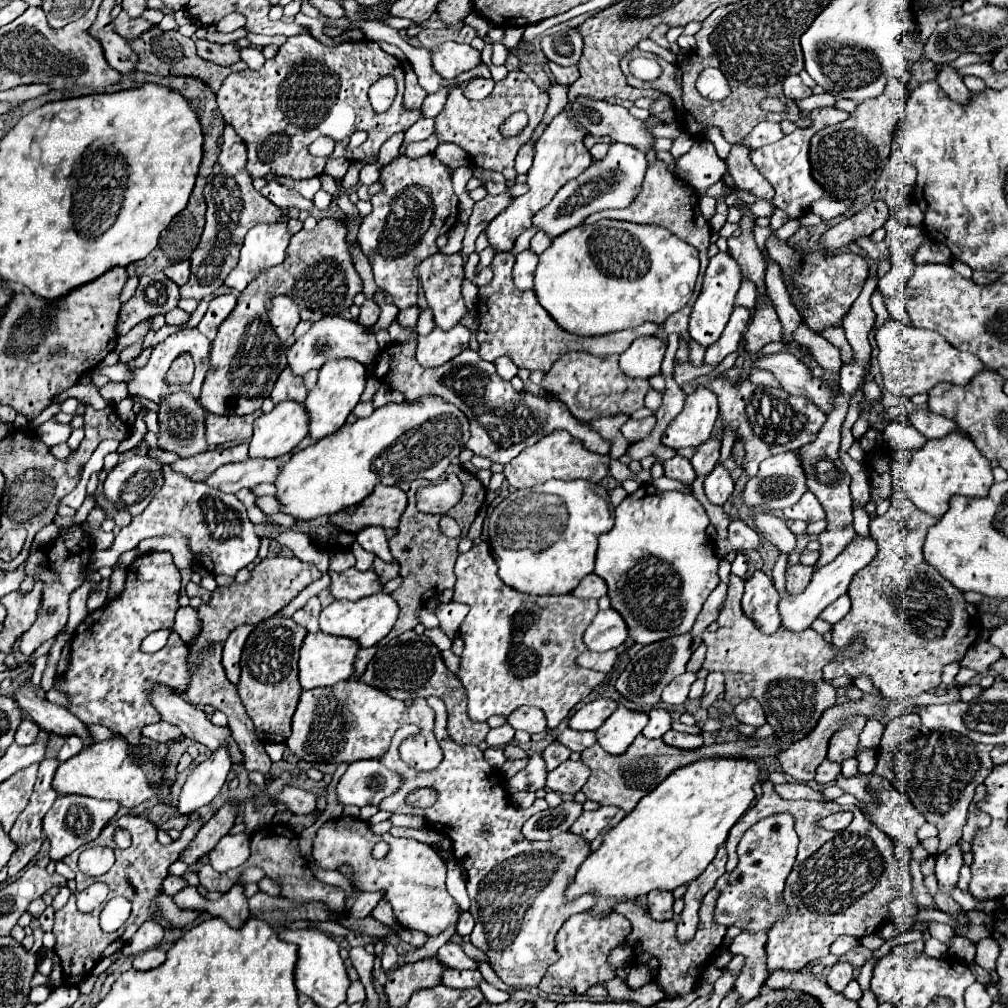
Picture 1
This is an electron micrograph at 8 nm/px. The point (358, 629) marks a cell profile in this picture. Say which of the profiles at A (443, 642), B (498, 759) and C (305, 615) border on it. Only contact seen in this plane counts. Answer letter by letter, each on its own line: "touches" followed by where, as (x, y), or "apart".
A: apart
B: apart
C: touches (318, 619)

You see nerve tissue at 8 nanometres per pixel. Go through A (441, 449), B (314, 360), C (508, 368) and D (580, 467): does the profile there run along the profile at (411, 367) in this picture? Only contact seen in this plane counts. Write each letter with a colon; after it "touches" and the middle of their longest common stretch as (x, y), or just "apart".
A: touches (449, 403)
B: touches (376, 359)
C: touches (499, 375)
D: touches (553, 432)

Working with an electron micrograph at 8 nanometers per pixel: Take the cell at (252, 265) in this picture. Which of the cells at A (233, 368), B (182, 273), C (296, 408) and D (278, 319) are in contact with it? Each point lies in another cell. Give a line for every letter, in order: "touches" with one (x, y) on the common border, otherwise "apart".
A: touches (271, 266)
B: apart
C: apart
D: apart

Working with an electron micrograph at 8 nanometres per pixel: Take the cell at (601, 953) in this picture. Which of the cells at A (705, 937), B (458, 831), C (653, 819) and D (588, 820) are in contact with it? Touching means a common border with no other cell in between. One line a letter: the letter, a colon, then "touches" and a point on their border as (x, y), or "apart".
A: touches (629, 921)
B: touches (554, 942)
C: touches (599, 915)
D: apart

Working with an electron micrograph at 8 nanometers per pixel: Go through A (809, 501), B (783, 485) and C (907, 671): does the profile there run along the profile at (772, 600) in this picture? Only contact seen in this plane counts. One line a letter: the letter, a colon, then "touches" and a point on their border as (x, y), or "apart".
A: apart
B: apart
C: apart

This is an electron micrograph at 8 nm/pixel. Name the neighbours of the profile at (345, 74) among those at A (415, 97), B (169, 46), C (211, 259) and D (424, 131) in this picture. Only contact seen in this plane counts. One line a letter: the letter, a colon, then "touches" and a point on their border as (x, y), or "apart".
A: touches (404, 89)
B: touches (228, 75)
C: touches (245, 147)
D: touches (413, 124)

